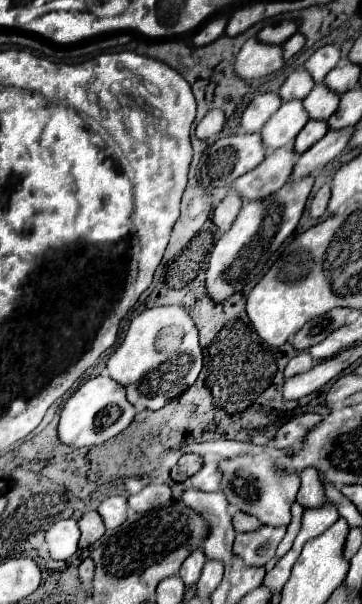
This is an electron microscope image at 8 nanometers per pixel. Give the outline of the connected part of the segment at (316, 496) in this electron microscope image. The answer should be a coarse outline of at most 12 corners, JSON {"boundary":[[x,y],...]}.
{"boundary":[[313,467],[299,471],[297,503],[317,507],[323,503],[323,487]]}

